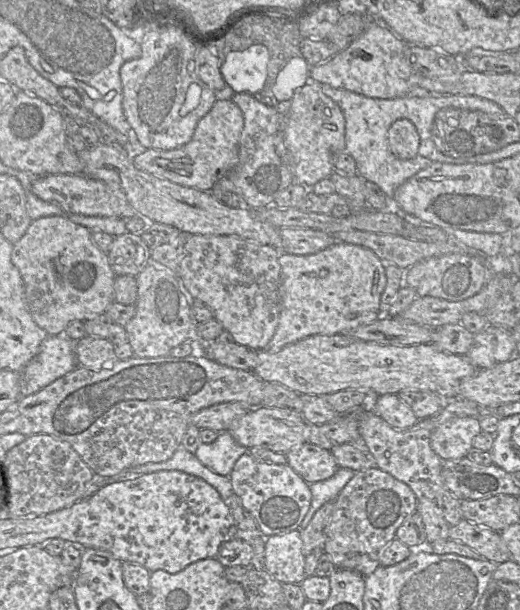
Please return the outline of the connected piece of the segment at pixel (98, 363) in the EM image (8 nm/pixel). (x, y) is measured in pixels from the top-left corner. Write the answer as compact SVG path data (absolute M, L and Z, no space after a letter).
M85 335L76 342L77 366L101 370L116 360L114 349L107 338Z

